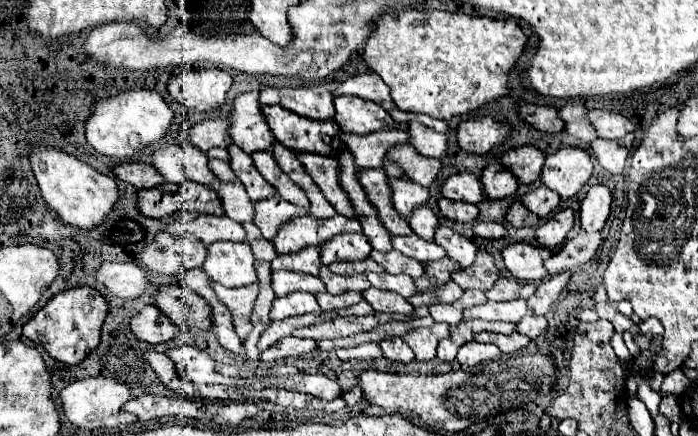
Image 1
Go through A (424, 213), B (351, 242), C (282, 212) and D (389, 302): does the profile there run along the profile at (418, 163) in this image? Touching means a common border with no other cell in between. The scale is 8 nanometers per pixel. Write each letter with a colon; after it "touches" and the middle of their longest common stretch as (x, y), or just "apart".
A: apart
B: apart
C: apart
D: apart

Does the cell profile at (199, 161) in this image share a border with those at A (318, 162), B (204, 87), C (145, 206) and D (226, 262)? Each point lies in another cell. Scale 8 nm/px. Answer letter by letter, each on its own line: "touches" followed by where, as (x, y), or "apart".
A: apart
B: apart
C: touches (189, 180)
D: apart

